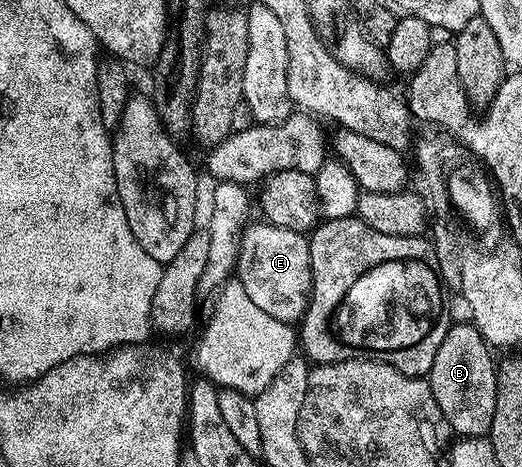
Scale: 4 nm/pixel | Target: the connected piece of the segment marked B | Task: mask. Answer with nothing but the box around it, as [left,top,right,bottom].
[427,323,497,438]

